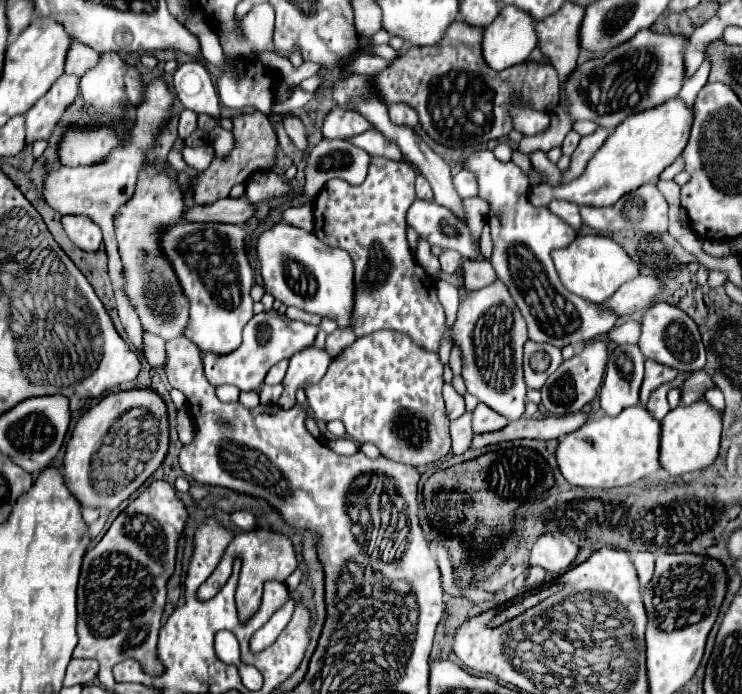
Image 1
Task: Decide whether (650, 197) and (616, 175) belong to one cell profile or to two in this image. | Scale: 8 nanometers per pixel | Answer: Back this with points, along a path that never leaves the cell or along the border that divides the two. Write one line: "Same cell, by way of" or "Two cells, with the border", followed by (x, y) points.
Two cells, with the border (579, 207), (605, 208), (613, 206), (622, 196), (635, 192), (638, 188), (644, 187), (644, 184), (656, 183)

